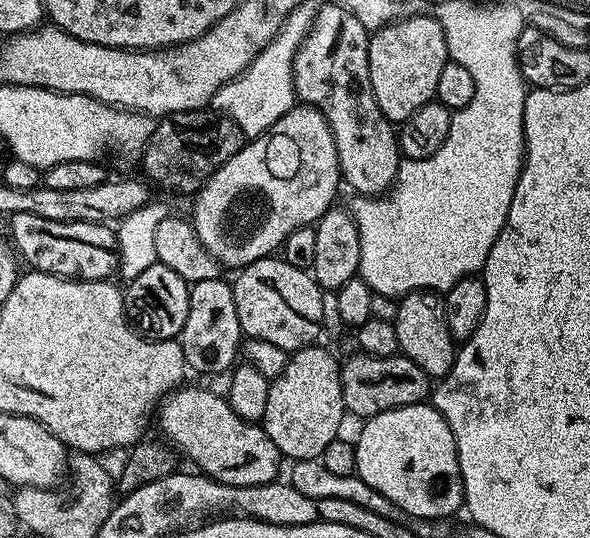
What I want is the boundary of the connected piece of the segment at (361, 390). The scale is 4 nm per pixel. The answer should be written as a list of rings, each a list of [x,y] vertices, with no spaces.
[[[400,354],[395,356],[350,355],[341,364],[341,393],[346,413],[360,418],[383,414],[412,404],[424,404],[431,396],[431,378],[415,362]]]

